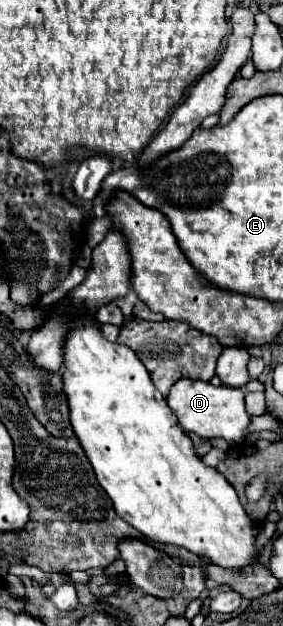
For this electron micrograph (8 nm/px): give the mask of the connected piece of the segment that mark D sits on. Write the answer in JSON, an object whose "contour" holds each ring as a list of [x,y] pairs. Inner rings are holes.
{"contour":[[[177,381],[167,393],[167,405],[175,411],[179,425],[185,433],[197,433],[203,439],[223,437],[229,445],[241,445],[245,439],[245,429],[249,427],[249,413],[245,411],[243,389],[211,385],[203,381]]]}

